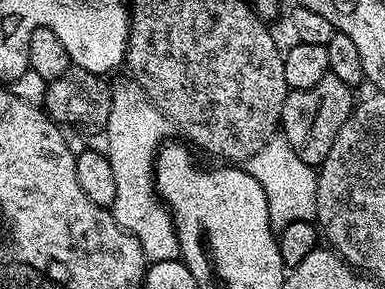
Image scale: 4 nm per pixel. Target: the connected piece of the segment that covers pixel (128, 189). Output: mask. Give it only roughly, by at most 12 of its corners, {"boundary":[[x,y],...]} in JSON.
{"boundary":[[134,83],[111,90],[110,211],[148,262],[179,257],[153,166],[171,120]]}

